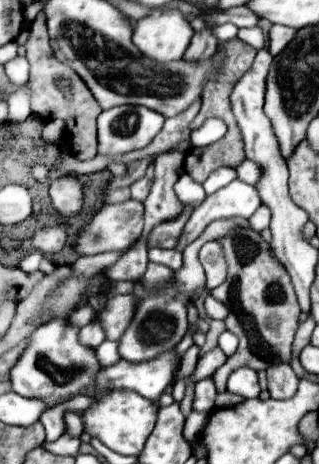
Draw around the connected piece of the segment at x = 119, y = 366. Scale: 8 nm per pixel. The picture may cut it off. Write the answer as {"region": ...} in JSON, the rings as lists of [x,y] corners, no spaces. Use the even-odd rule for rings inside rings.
{"region":[[[166,350],[160,356],[144,362],[120,360],[98,374],[96,388],[136,390],[150,400],[158,400],[164,388],[172,382],[178,364],[180,354],[176,350]]]}

